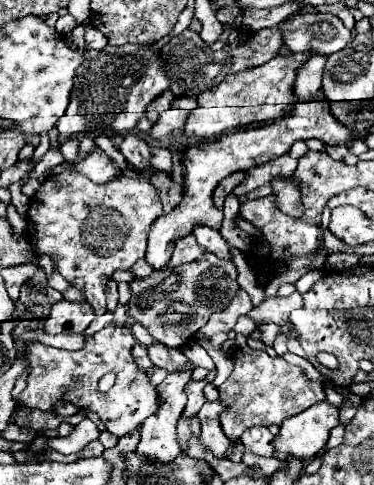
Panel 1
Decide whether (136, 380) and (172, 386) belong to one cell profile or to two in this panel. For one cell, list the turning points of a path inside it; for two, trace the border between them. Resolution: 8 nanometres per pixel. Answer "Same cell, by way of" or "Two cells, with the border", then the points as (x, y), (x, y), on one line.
Two cells, with the border (140, 427), (142, 427), (142, 424), (146, 421), (146, 418), (148, 418), (148, 416), (155, 414), (156, 410), (158, 410), (159, 396), (156, 387)

